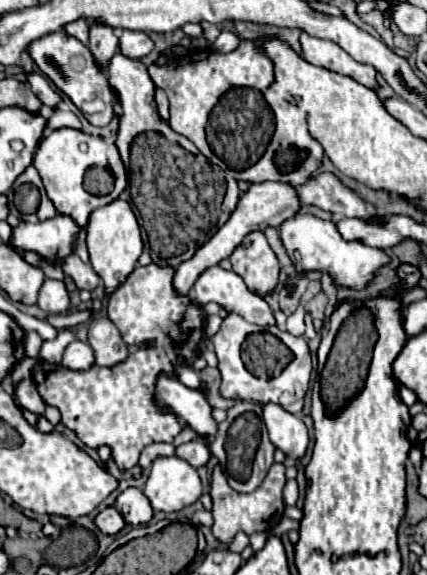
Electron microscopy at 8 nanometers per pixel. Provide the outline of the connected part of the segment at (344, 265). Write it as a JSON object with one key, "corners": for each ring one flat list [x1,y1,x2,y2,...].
{"corners":[[295,215,287,219,285,223,281,223,279,233,299,277,307,275,309,271,327,273,333,279,335,287,361,291,375,279,375,271,391,263,391,257,383,249,367,247,361,241,345,241,333,221,323,221,311,215]]}

